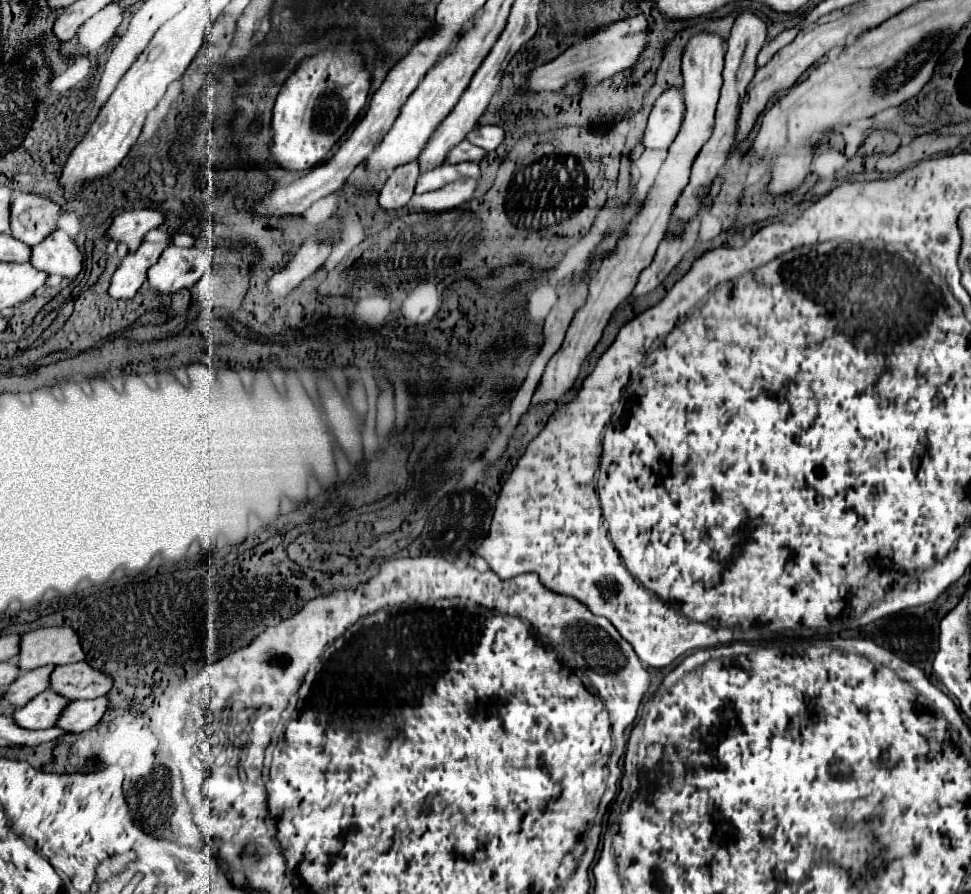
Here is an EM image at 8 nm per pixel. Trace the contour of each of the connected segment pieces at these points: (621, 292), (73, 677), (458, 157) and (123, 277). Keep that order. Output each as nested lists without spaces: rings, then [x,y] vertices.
[[[696,33],[686,43],[684,55],[682,55],[682,75],[684,75],[684,99],[686,99],[686,115],[680,127],[678,137],[668,149],[668,157],[664,165],[660,167],[660,173],[638,213],[638,217],[628,225],[626,237],[620,239],[618,249],[614,255],[606,257],[600,265],[600,269],[590,279],[590,295],[586,305],[574,315],[572,325],[568,327],[566,339],[560,347],[560,351],[548,361],[546,371],[540,379],[540,385],[532,397],[530,409],[536,409],[538,405],[546,403],[558,403],[576,383],[582,363],[590,355],[590,351],[596,347],[596,343],[602,337],[604,327],[608,325],[614,309],[626,301],[626,297],[634,291],[638,275],[652,263],[654,253],[660,245],[660,241],[666,235],[666,227],[670,221],[670,213],[674,209],[676,199],[680,197],[682,189],[688,185],[690,167],[700,151],[700,147],[708,141],[708,135],[714,127],[714,111],[720,97],[722,87],[722,69],[724,69],[724,39],[716,33]]]
[[[72,663],[58,665],[50,677],[50,689],[58,695],[64,695],[68,701],[74,699],[94,699],[108,693],[112,687],[112,679],[88,663]]]
[[[464,139],[464,141],[460,141],[460,143],[448,153],[446,163],[450,163],[450,165],[462,163],[462,161],[476,161],[476,163],[478,163],[484,155],[486,155],[486,153],[484,153],[480,147],[472,145],[472,143],[468,143],[468,141]]]
[[[168,233],[166,241],[162,243],[152,243],[152,241],[142,241],[140,249],[136,253],[126,255],[122,265],[116,269],[108,293],[114,299],[130,299],[136,295],[140,285],[146,281],[146,271],[150,265],[154,265],[160,257],[160,253],[172,245],[172,233]]]

